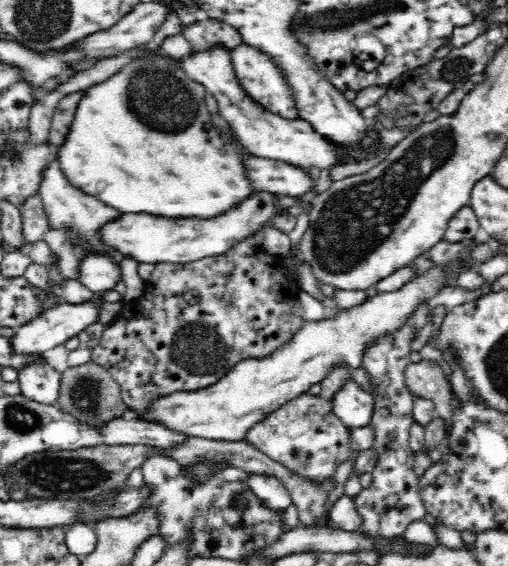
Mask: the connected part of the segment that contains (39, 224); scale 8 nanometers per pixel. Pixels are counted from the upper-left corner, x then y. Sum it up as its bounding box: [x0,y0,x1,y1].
[20,194,49,243]

